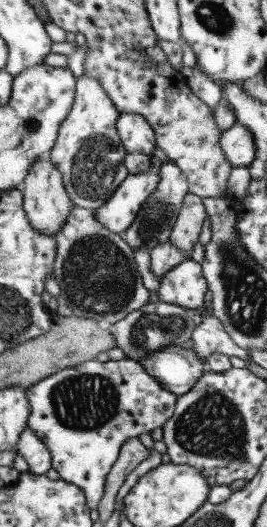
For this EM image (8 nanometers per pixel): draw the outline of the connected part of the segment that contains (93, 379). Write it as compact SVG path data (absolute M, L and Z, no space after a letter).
M130 357L107 362L92 360L56 372L27 391L32 407L28 426L48 444L52 452L53 468L58 471L60 479L81 487L92 509L98 509L98 505L103 502L108 475L119 461L123 443L140 437L142 433L150 435L156 427L164 427L174 416L179 397L159 385L152 375L146 373L144 366L144 363Z

